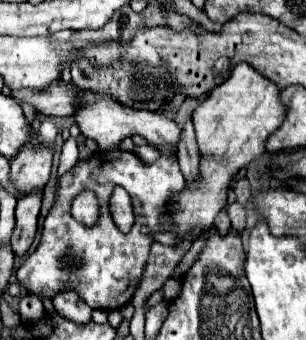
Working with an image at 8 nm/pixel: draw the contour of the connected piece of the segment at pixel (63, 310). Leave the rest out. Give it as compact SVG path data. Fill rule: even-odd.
M75 292L57 294L53 306L59 316L63 316L75 324L89 324L91 322L93 310L87 308L87 304L83 304L83 300L79 300L79 296L75 296Z

